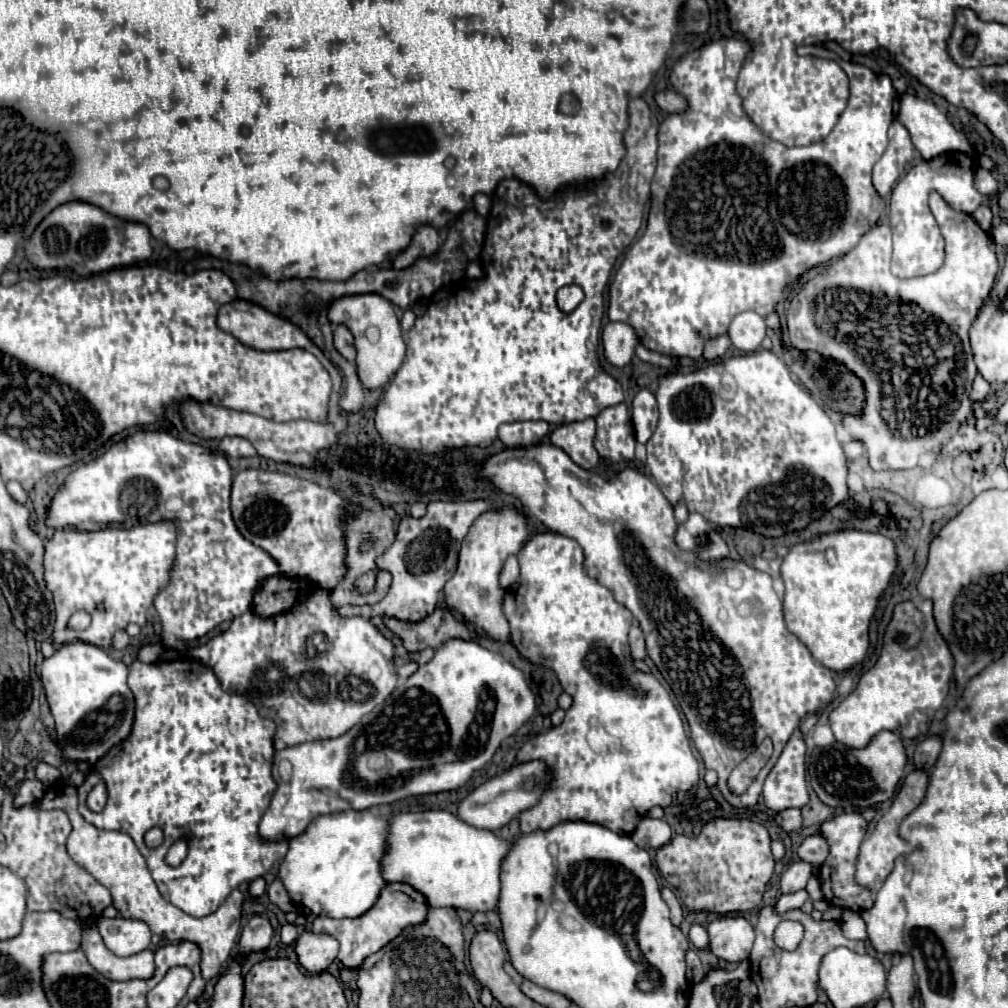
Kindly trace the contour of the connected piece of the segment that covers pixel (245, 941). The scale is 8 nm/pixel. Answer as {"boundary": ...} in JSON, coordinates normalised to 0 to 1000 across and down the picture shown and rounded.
{"boundary":[[[252,909],[240,923],[240,929],[238,929],[238,938],[240,938],[240,944],[258,944],[262,940],[266,940],[268,933],[270,933],[270,919],[264,911],[258,911],[258,909]]]}

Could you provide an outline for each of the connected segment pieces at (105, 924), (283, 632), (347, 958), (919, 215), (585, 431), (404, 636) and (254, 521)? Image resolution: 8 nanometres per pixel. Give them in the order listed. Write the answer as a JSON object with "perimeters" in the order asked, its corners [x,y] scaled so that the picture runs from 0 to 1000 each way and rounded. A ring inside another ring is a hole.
{"perimeters":[[[[121,909],[115,911],[95,911],[85,917],[87,921],[95,921],[105,937],[115,948],[131,948],[149,938],[149,921],[141,913],[125,913]]],[[[312,585],[298,601],[274,613],[264,615],[256,613],[252,607],[244,607],[232,613],[224,627],[208,633],[206,639],[187,645],[187,651],[206,661],[224,687],[240,688],[252,700],[256,698],[258,710],[274,718],[274,744],[308,734],[339,730],[351,718],[355,718],[359,710],[369,706],[369,702],[373,702],[375,698],[379,698],[393,683],[389,637],[383,635],[369,621],[367,615],[357,611],[341,613],[333,609],[325,595],[325,587],[321,585]]],[[[383,877],[373,893],[373,897],[355,911],[317,911],[310,913],[310,925],[325,925],[337,933],[335,952],[345,960],[355,960],[367,946],[375,944],[379,938],[389,935],[401,921],[409,917],[419,917],[425,907],[423,891],[405,877]]],[[[962,155],[952,157],[942,157],[942,159],[915,159],[913,163],[905,165],[887,185],[885,188],[885,198],[883,198],[883,226],[885,226],[885,236],[887,236],[887,250],[885,250],[885,270],[891,276],[907,276],[907,274],[919,274],[929,270],[935,260],[937,260],[937,240],[931,230],[931,222],[921,206],[921,194],[923,190],[931,190],[944,206],[952,210],[966,210],[972,202],[980,200],[982,194],[974,192],[966,185],[966,175],[968,175],[968,161]]],[[[589,415],[558,421],[546,431],[546,440],[560,446],[573,462],[577,464],[589,464],[593,460],[593,448],[589,444],[589,431],[591,421]]],[[[433,603],[425,613],[417,615],[417,617],[399,617],[393,613],[379,613],[381,621],[393,629],[401,643],[405,647],[417,647],[423,641],[425,643],[437,643],[437,639],[440,639],[442,635],[448,633],[458,633],[458,635],[468,635],[468,627],[460,617],[454,617],[450,613],[450,609],[444,603]]],[[[246,464],[232,472],[228,504],[238,530],[264,546],[276,558],[282,571],[304,573],[321,585],[329,585],[341,573],[339,520],[343,510],[349,508],[349,502],[329,484],[278,468]]]]}

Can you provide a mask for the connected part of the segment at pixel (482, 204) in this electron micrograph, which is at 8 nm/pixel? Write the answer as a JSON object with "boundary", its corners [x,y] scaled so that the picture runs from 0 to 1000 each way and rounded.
{"boundary":[[[472,192],[470,194],[470,206],[476,214],[484,214],[484,208],[486,208],[486,194],[482,192]]]}

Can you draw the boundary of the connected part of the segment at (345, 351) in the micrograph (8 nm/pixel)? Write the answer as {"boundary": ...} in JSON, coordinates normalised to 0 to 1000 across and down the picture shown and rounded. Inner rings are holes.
{"boundary":[[[341,321],[331,323],[331,343],[333,343],[333,347],[335,347],[345,359],[351,359],[351,355],[353,355],[351,333],[349,333],[349,329],[347,329]]]}

